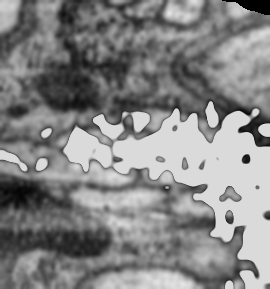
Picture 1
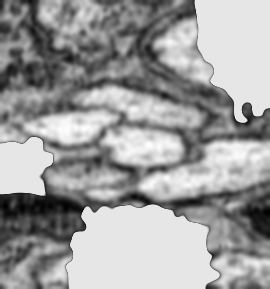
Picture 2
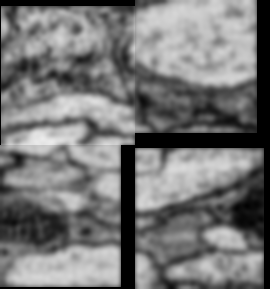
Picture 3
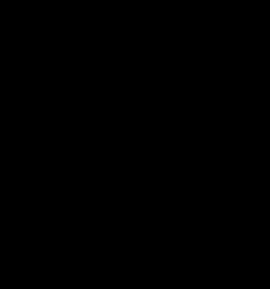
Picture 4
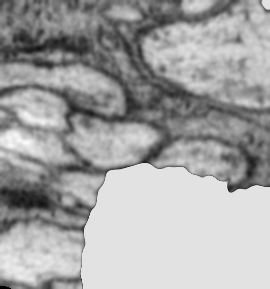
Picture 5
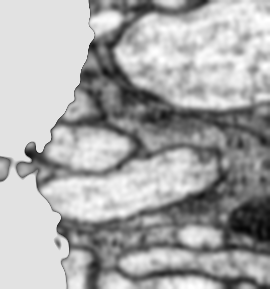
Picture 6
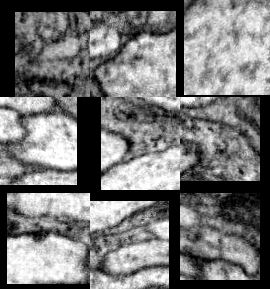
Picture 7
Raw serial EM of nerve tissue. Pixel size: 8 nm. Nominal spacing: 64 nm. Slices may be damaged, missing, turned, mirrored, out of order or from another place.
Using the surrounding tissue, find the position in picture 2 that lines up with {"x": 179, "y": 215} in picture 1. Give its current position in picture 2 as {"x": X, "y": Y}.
{"x": 163, "y": 194}

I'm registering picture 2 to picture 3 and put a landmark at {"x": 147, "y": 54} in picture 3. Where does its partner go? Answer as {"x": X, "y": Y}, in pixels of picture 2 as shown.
{"x": 174, "y": 66}

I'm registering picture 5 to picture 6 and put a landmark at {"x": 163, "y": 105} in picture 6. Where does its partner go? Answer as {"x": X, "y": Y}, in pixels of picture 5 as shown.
{"x": 177, "y": 97}

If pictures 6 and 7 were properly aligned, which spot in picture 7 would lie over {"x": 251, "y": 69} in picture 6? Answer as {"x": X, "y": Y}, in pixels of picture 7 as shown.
{"x": 251, "y": 62}

